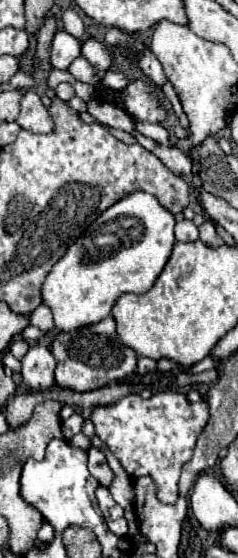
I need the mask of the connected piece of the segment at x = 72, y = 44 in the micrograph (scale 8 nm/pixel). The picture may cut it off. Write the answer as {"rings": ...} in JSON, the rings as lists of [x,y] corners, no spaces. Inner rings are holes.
{"rings":[[[63,27],[55,33],[53,51],[51,51],[51,65],[55,69],[67,69],[75,57],[79,57],[81,41],[67,33]]]}

